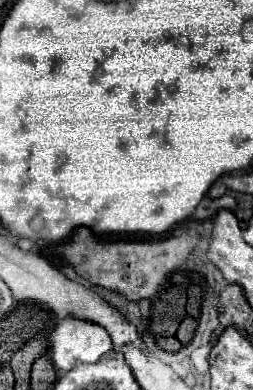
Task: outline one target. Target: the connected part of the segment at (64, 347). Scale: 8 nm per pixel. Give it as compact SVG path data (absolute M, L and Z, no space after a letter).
M63 318L51 332L51 360L59 374L79 362L97 362L109 350L113 350L111 336L95 322Z

